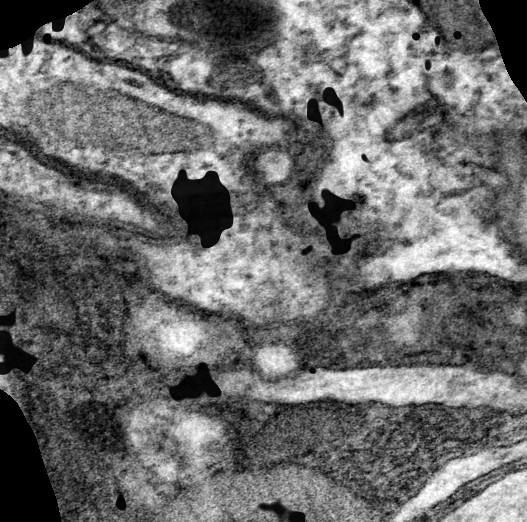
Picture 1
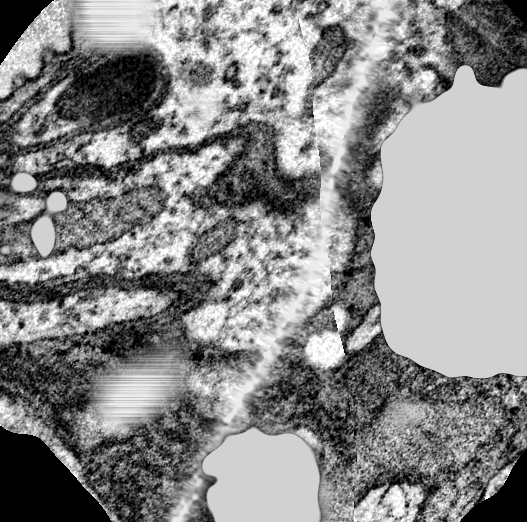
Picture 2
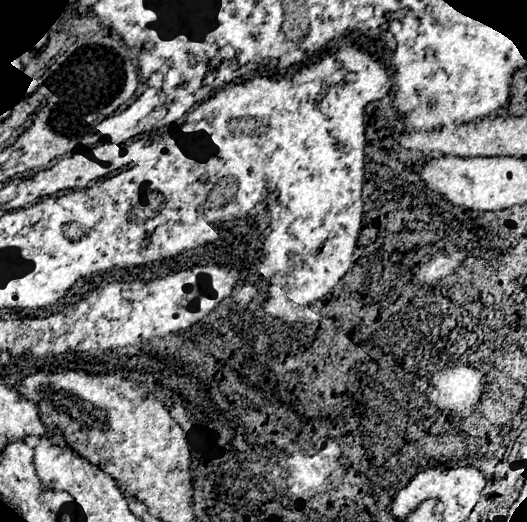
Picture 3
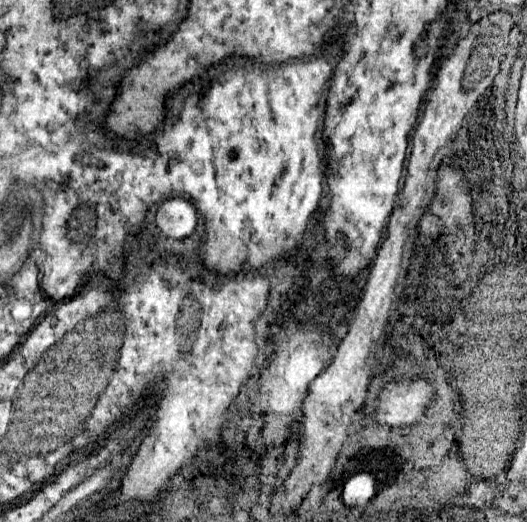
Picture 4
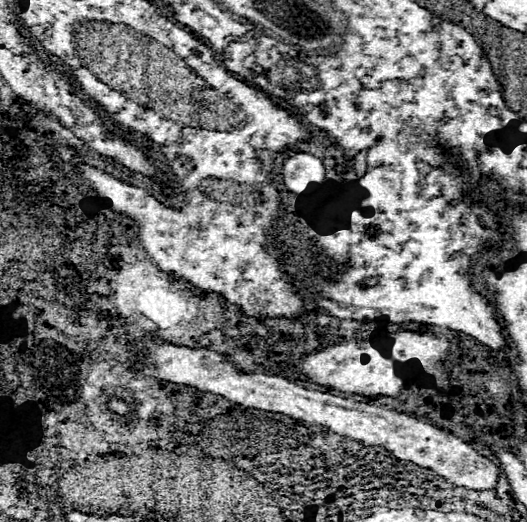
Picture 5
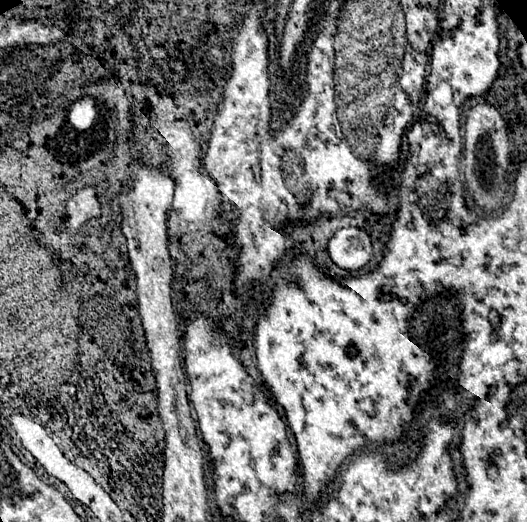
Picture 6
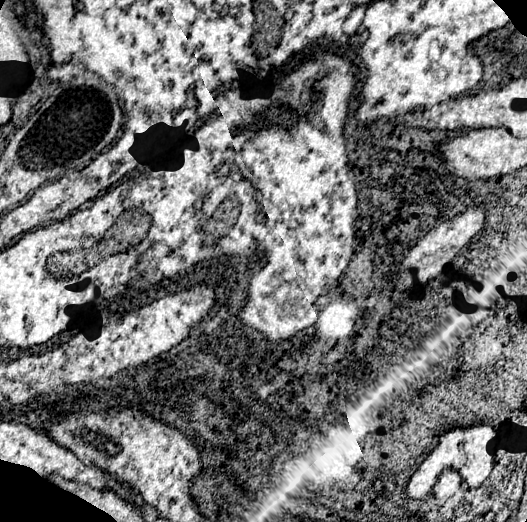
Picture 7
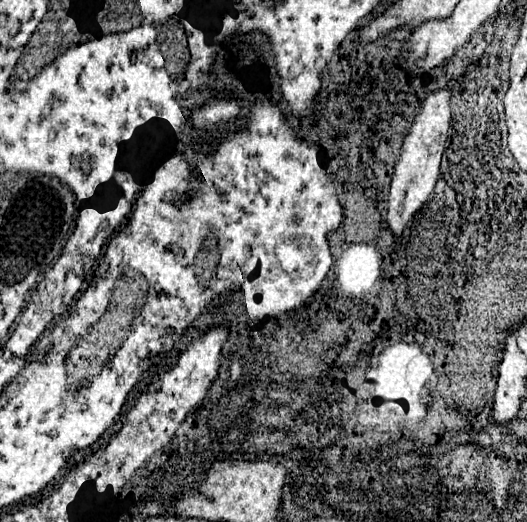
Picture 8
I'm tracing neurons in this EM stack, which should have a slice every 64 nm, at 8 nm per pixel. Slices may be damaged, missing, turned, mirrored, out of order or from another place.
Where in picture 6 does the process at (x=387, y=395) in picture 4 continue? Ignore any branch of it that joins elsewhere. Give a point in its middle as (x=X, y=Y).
(x=84, y=204)

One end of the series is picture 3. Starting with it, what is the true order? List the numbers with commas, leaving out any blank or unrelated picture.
3, 7, 8, 2, 1, 5, 6, 4

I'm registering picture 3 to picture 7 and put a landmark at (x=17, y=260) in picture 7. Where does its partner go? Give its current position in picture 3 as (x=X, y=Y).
(x=31, y=223)

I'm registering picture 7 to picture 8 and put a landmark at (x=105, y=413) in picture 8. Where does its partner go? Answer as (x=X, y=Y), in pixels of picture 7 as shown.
(x=55, y=326)

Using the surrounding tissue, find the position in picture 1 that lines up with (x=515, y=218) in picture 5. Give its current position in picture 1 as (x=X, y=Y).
(x=489, y=144)

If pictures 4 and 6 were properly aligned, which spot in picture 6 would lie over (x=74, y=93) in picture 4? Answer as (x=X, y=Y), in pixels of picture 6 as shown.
(x=500, y=310)

